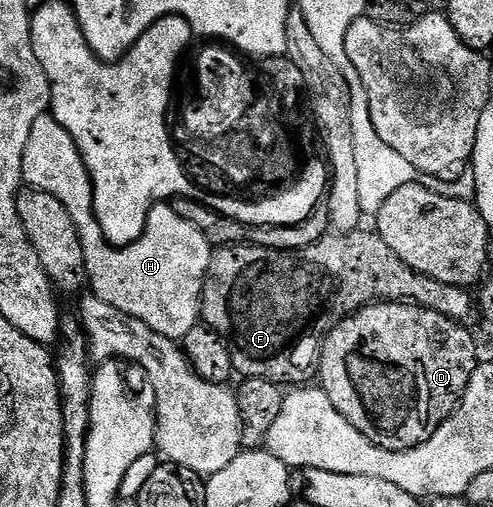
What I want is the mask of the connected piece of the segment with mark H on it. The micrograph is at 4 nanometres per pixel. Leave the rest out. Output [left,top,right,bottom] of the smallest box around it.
[23,112,213,340]

